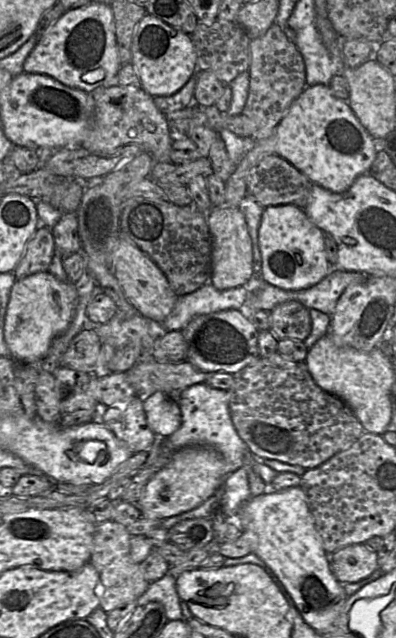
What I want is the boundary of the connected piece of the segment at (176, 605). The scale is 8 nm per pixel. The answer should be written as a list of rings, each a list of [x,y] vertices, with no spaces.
[[[166,574],[161,579],[150,583],[148,589],[136,600],[137,605],[158,602],[163,605],[169,621],[182,620],[181,599],[176,590],[177,577]]]

